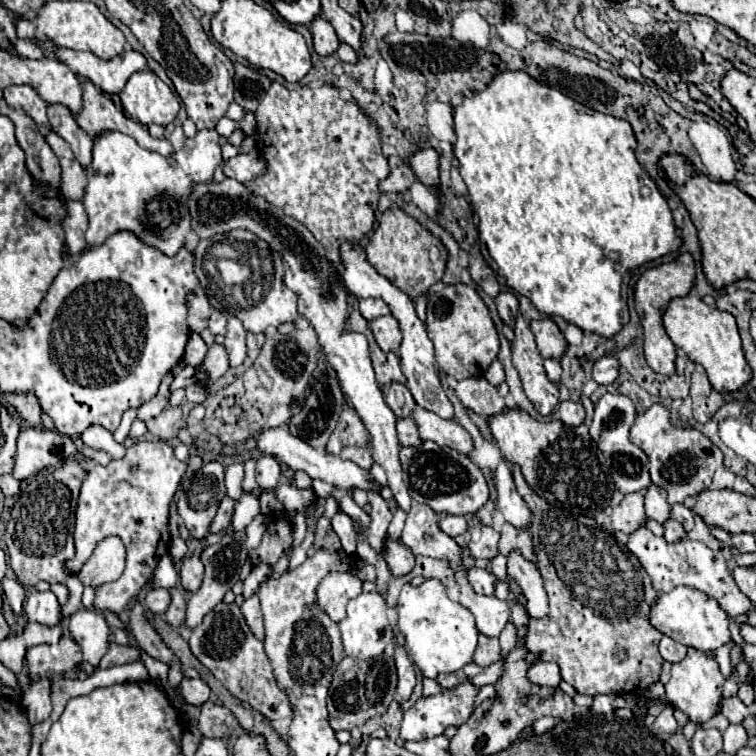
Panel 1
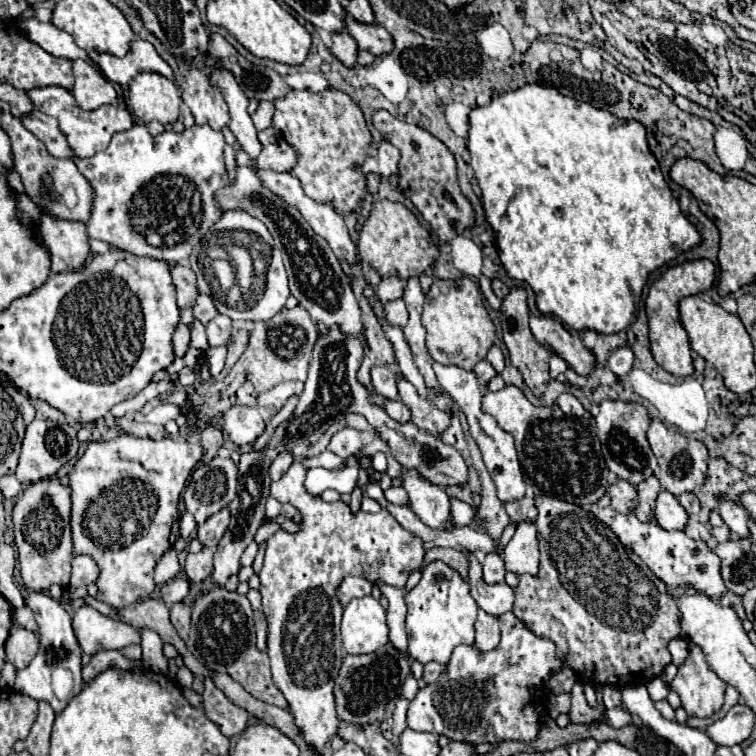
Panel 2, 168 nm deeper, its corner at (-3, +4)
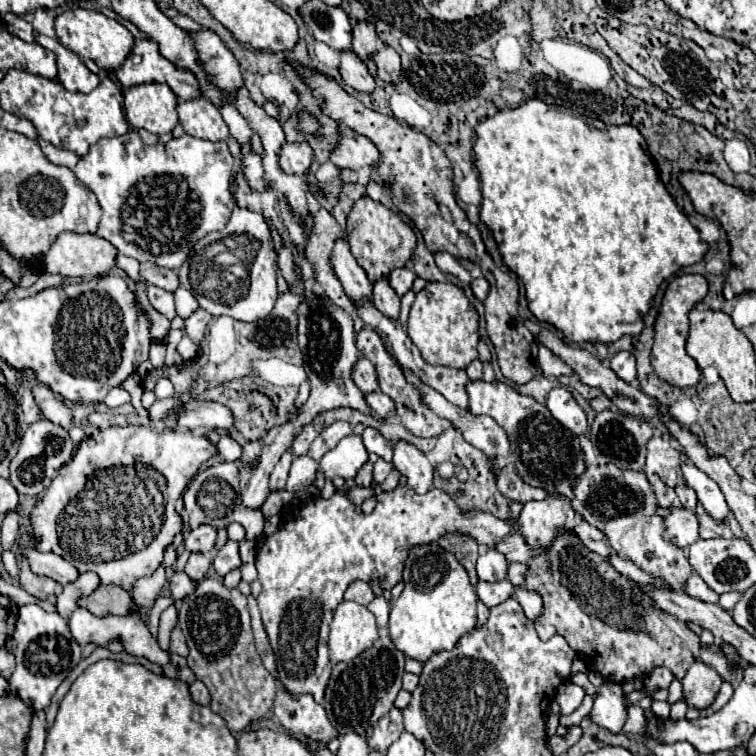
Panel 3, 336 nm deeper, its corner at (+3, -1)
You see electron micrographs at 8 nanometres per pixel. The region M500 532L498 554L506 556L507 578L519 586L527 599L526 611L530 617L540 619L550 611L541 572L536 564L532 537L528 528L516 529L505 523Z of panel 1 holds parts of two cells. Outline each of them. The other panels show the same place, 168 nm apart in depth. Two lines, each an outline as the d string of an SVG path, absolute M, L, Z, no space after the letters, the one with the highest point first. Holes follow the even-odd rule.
M505 523L500 532L498 554L507 556L511 551L520 551L528 561L536 562L532 545L532 537L528 528L516 529L513 525Z
M511 551L506 556L507 578L519 586L520 592L527 599L526 611L530 617L540 619L550 611L547 593L544 589L541 572L536 562L528 561L520 551Z

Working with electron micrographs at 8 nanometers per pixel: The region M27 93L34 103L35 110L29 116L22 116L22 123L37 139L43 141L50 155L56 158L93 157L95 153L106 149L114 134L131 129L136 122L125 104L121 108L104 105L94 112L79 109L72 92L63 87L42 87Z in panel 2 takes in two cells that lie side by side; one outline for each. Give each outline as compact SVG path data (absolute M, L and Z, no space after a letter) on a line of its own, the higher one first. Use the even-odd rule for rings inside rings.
M42 87L41 89L32 89L27 93L34 103L35 110L42 111L58 121L59 129L66 136L68 145L74 150L75 157L93 157L95 153L106 149L114 134L131 129L136 122L125 104L121 108L115 105L104 105L94 112L79 109L72 92L63 89L63 87Z
M34 110L29 116L22 116L21 120L28 131L43 141L50 155L61 159L75 158L74 150L68 145L66 136L60 131L54 117Z

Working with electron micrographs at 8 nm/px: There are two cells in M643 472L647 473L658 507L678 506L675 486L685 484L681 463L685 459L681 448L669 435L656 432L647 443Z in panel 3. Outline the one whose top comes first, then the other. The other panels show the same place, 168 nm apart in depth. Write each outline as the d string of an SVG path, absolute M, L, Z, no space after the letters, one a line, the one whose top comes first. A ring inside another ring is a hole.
M656 432L647 443L643 472L658 475L670 488L685 484L681 463L685 459L681 448L669 435Z
M649 473L647 477L652 485L652 491L656 497L658 507L670 509L671 507L678 506L677 494L674 488L670 488L654 473Z

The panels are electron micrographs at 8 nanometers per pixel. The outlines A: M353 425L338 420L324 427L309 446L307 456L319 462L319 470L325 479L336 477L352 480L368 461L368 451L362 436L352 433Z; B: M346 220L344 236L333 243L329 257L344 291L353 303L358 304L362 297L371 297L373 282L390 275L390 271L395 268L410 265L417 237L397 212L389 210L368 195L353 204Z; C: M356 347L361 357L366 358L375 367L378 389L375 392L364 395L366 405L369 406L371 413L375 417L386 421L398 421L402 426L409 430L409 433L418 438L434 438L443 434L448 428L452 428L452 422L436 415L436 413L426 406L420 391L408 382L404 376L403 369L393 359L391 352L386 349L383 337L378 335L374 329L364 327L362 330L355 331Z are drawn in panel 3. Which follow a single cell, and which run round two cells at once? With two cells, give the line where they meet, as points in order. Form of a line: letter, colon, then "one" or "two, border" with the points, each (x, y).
A: two, border (352, 433), (345, 435), (319, 461)
B: two, border (345, 236), (355, 261), (372, 283)
C: two, border (378, 389), (383, 391), (393, 402), (397, 419)

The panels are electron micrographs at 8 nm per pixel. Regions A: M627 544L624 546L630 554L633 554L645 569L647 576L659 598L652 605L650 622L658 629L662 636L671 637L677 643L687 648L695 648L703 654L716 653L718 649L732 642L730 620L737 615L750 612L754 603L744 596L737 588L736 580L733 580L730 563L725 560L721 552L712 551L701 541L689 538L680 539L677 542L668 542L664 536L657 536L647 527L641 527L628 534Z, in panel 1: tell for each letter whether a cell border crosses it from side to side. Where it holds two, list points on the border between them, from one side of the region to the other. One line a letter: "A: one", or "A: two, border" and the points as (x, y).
A: two, border (659, 594), (661, 592), (669, 592), (675, 586), (691, 586), (712, 596), (731, 618)

